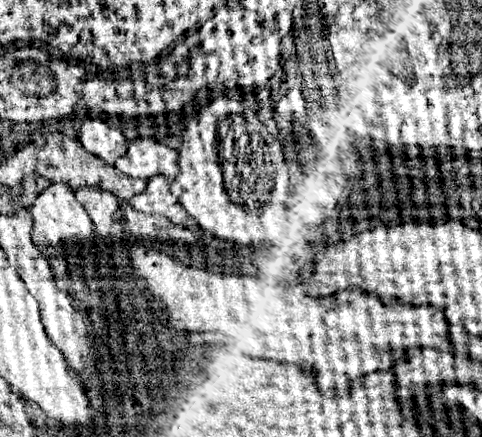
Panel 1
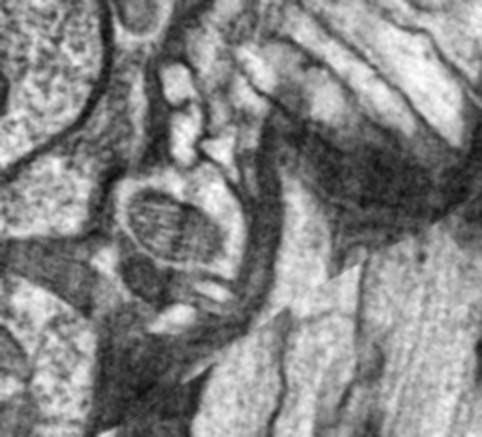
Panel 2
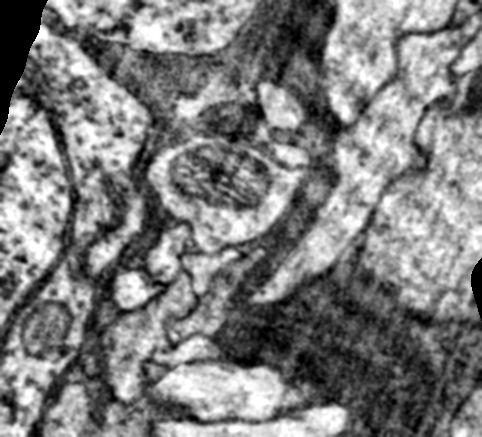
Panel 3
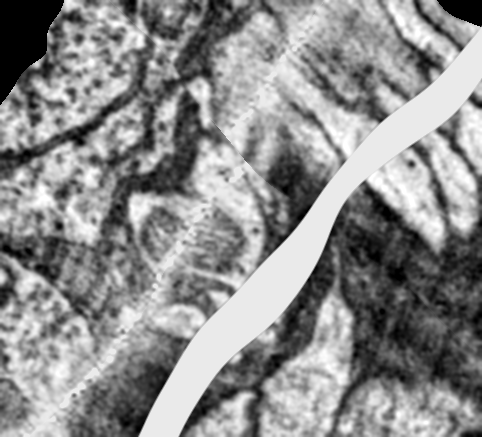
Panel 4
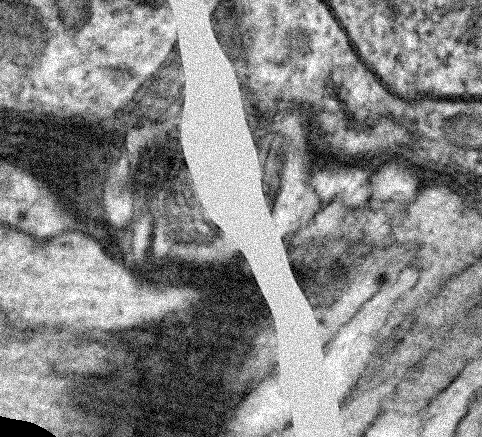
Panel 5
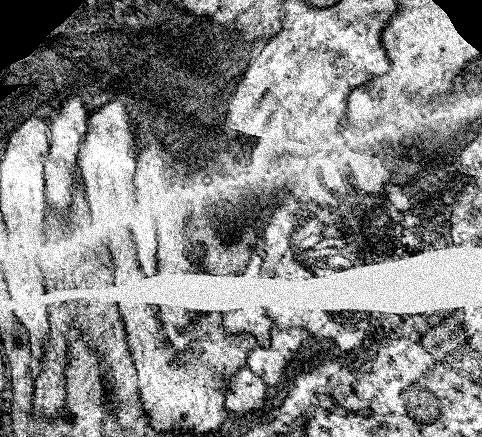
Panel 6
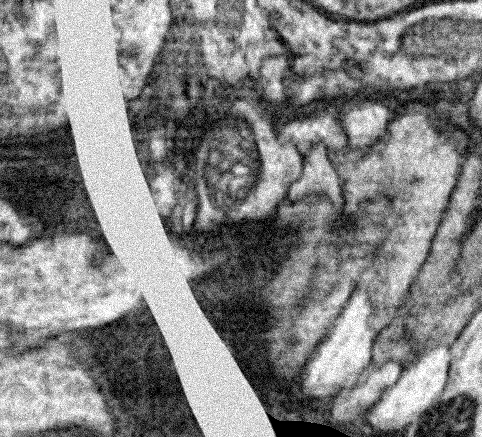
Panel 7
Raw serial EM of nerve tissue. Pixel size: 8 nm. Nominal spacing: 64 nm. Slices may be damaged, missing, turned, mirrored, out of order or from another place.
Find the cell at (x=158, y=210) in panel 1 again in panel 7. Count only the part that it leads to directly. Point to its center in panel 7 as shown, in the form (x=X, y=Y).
(x=319, y=178)

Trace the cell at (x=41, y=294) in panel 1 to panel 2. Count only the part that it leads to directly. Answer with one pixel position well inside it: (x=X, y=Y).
(x=385, y=106)

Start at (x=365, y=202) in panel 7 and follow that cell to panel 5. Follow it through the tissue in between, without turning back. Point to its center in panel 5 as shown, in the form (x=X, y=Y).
(x=454, y=235)

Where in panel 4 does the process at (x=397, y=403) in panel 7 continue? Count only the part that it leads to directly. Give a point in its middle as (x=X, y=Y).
(x=479, y=135)

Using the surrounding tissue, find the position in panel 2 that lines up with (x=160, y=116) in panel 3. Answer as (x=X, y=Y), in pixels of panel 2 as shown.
(x=95, y=240)

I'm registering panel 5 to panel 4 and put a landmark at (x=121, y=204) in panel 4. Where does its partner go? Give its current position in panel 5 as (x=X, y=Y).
(x=296, y=102)

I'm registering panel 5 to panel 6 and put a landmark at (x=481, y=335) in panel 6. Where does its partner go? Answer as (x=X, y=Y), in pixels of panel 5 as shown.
(x=156, y=54)

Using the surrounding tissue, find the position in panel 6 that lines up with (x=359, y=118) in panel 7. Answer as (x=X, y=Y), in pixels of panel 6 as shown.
(x=248, y=387)

